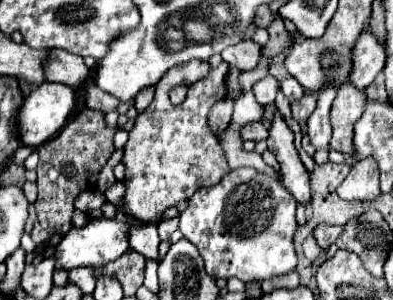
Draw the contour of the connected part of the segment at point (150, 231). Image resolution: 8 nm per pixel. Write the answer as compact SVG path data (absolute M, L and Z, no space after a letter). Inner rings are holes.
M135 225L131 231L131 247L145 258L157 260L160 244L155 225Z

